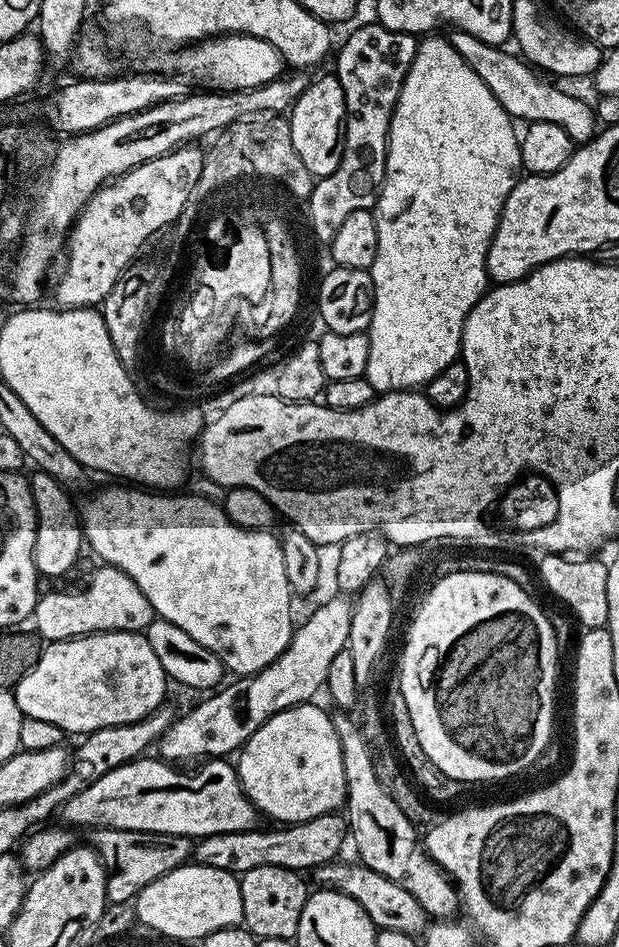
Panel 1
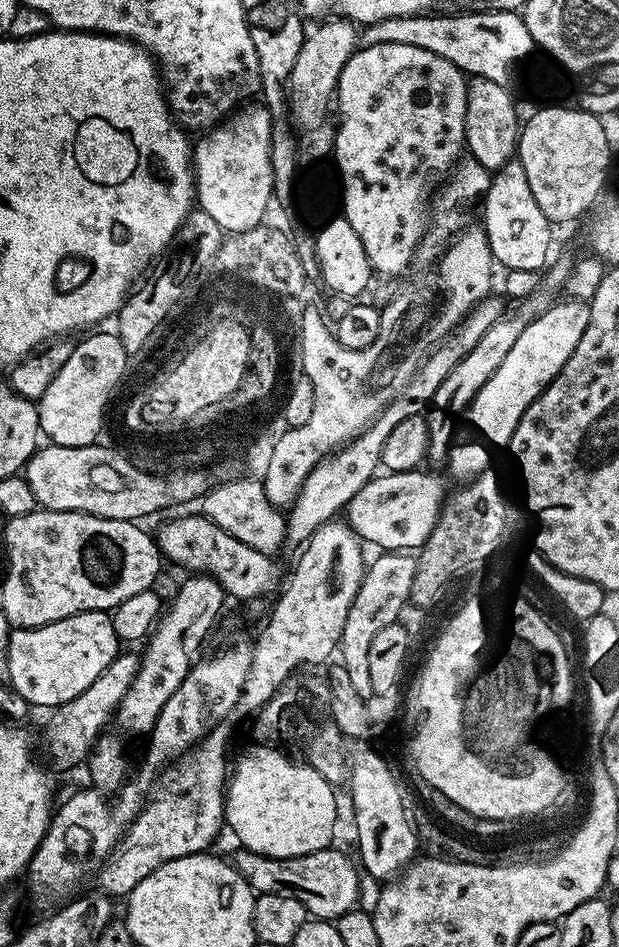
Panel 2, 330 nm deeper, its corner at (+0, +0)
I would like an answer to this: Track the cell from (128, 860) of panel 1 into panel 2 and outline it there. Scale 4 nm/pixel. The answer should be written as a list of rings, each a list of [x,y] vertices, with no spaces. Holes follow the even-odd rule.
[[[336,846],[294,858],[263,856],[248,848],[240,848],[237,853],[234,866],[238,874],[242,874],[244,881],[252,887],[253,893],[286,894],[290,898],[298,898],[298,902],[306,906],[309,917],[329,922],[357,907],[361,873],[354,860],[352,865],[351,858],[346,853],[339,852]]]

